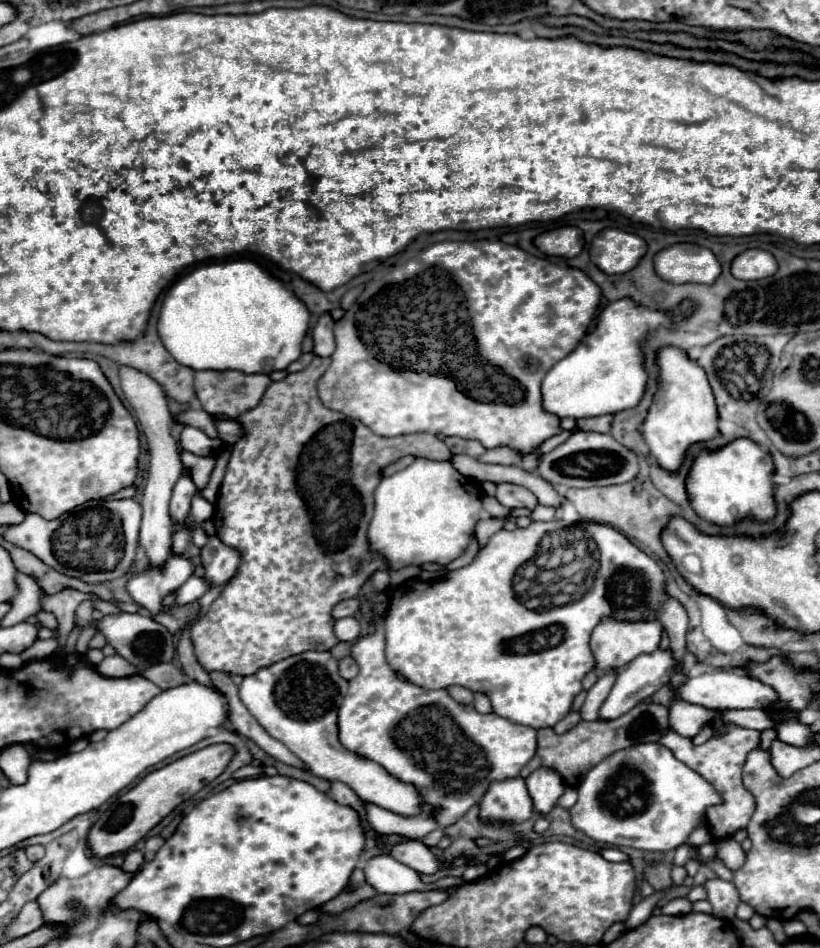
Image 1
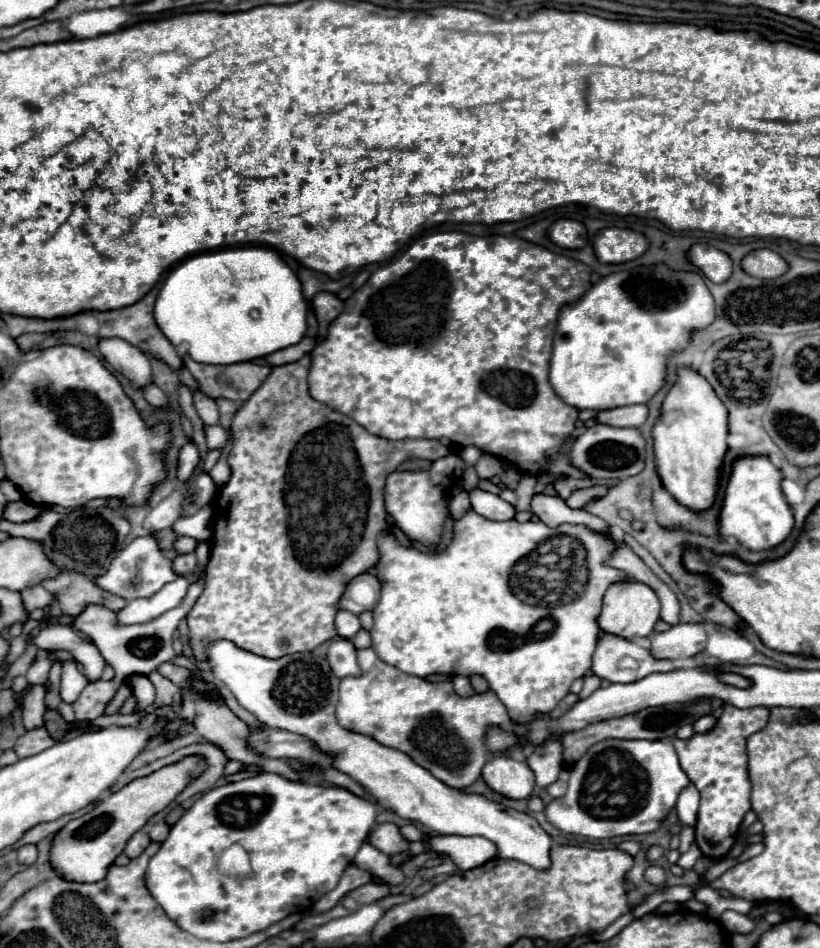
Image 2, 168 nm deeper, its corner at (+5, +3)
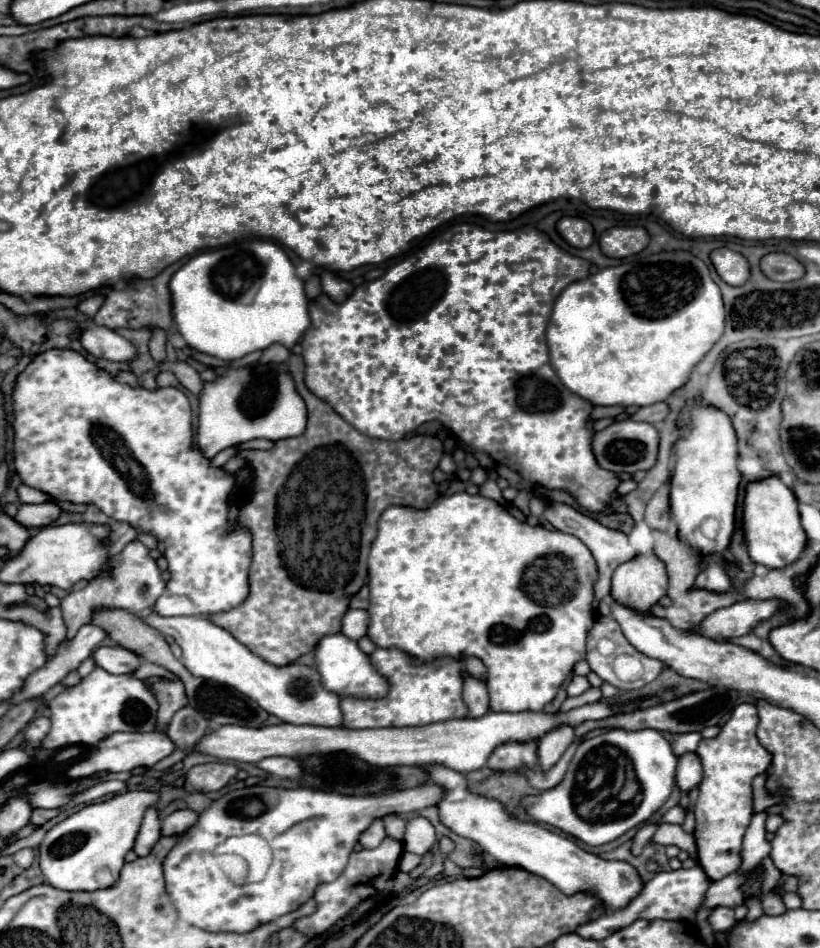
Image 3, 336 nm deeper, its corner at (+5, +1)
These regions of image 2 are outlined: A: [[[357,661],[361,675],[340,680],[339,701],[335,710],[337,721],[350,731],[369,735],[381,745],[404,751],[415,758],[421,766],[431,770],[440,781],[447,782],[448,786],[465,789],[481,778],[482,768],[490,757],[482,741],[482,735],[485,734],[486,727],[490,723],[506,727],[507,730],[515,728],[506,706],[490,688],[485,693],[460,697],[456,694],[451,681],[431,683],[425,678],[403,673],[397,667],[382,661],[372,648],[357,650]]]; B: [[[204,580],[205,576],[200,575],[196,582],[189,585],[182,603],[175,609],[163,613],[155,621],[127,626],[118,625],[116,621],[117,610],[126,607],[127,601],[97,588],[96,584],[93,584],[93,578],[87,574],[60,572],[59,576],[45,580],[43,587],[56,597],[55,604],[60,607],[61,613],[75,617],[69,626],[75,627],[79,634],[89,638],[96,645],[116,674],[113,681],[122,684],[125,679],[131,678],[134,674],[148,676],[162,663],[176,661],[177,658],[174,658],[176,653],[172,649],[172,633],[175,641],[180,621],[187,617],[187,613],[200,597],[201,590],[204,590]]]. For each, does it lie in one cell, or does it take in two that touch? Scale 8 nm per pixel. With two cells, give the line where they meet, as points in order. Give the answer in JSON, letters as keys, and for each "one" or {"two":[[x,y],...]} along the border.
{"A":"one","B":{"two":[[115,612],[107,607],[91,604],[75,618]]}}

